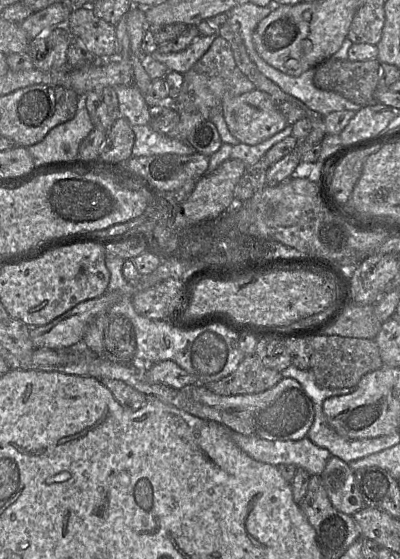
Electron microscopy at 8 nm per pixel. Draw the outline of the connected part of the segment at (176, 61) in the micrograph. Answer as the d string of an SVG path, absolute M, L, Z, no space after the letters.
M219 34L199 36L183 51L169 54L156 51L147 57L162 62L169 70L184 74L205 54L217 36Z

